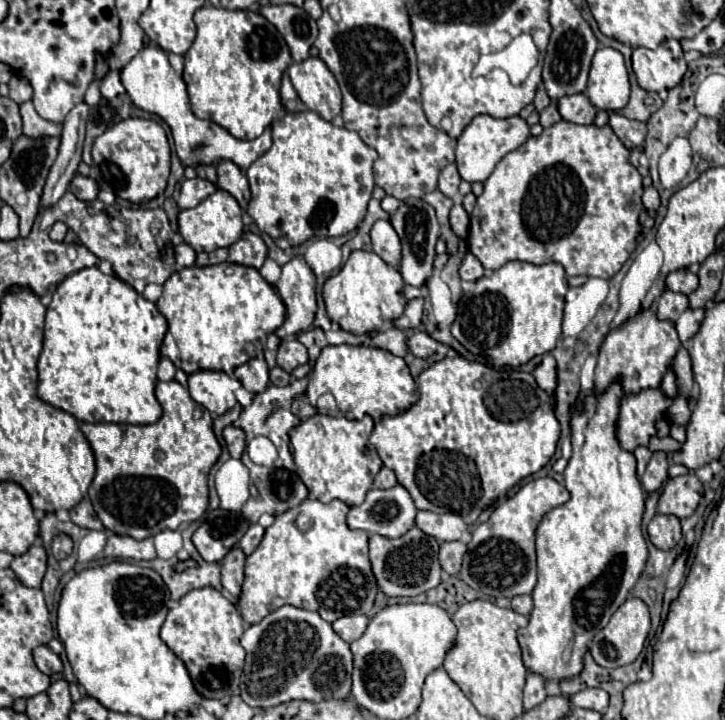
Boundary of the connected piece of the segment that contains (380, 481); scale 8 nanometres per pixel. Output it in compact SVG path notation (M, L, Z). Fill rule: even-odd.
M382 467L380 473L374 477L374 487L378 487L378 489L390 489L390 487L394 487L396 483L398 483L398 481L396 481L396 475L394 475L394 471L388 469L388 467Z

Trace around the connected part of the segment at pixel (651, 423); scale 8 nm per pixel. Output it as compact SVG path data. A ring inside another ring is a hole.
M642 389L626 395L620 403L620 417L616 435L626 451L634 451L640 445L648 445L656 435L656 423L666 417L672 399L662 389Z

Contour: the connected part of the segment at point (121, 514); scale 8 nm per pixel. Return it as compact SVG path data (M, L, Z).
M158 381L156 395L162 405L162 417L152 425L80 423L96 457L96 477L88 489L92 507L108 531L134 539L154 537L158 531L178 529L182 523L200 519L208 507L208 473L220 457L220 443L212 431L212 417L206 407L190 397L186 387L178 381Z

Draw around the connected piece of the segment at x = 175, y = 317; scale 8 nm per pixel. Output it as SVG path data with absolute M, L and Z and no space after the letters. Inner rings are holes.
M226 265L184 267L170 275L164 283L160 299L156 301L160 313L168 321L160 353L186 375L200 369L224 371L232 375L236 367L262 353L266 337L284 323L286 307L282 299L256 269L236 265L232 275L226 275L224 269ZM174 341L178 345L176 359Z

